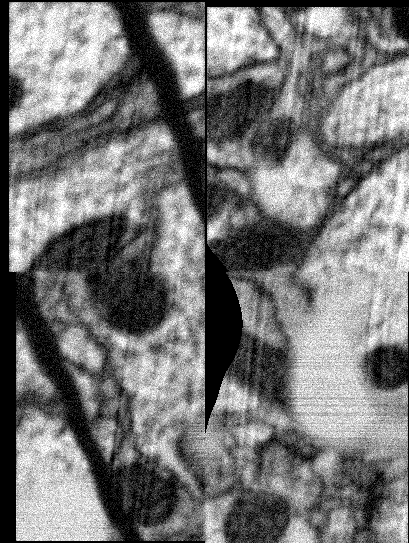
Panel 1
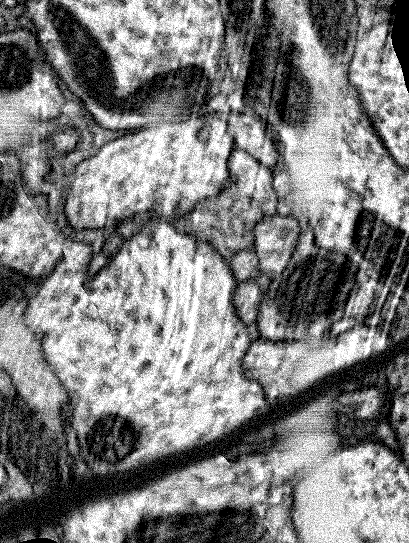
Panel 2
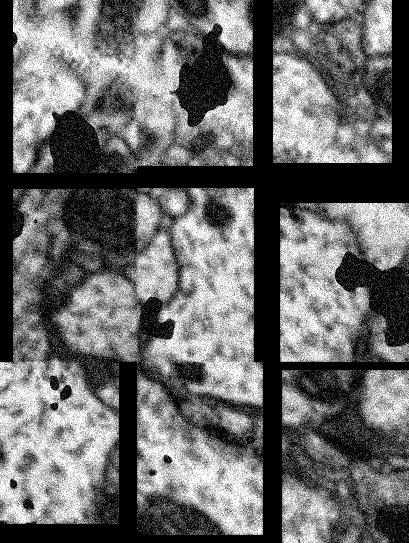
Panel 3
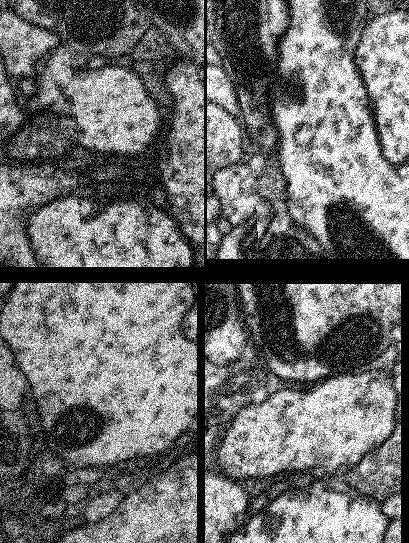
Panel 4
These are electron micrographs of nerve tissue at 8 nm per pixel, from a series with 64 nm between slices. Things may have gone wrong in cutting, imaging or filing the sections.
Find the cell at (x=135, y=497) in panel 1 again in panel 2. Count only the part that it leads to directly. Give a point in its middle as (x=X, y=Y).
(x=312, y=293)

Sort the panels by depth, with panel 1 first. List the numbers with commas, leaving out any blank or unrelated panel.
1, 2, 4, 3

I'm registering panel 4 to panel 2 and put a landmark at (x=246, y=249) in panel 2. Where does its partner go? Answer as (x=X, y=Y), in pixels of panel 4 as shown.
(x=213, y=197)

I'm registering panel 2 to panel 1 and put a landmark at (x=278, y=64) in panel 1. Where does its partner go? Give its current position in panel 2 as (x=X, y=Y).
(x=11, y=149)

